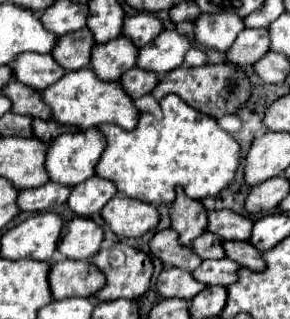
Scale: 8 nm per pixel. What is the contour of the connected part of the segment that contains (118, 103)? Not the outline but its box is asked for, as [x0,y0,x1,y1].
[43,67,139,131]

